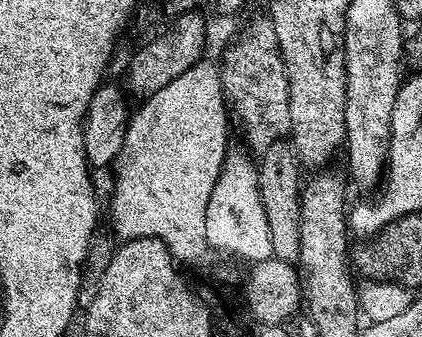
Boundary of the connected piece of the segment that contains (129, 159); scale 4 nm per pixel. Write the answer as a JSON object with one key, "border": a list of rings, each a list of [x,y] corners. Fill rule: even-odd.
{"border":[[[208,60],[199,61],[191,68],[187,68],[187,72],[183,72],[183,76],[177,77],[176,80],[171,80],[171,84],[167,84],[167,88],[159,88],[159,92],[155,92],[151,97],[144,99],[143,104],[138,106],[141,107],[139,107],[138,110],[135,110],[135,117],[132,117],[126,125],[125,143],[121,148],[121,155],[115,166],[114,192],[111,199],[111,206],[113,206],[114,230],[112,233],[121,240],[128,240],[131,238],[158,238],[158,240],[168,248],[170,254],[173,255],[178,263],[184,264],[184,262],[193,262],[196,258],[203,257],[209,250],[209,245],[207,244],[207,204],[211,200],[211,190],[215,188],[215,180],[219,180],[219,170],[223,168],[225,159],[224,157],[218,156],[218,158],[212,162],[211,159],[205,158],[204,152],[201,151],[200,140],[197,138],[188,138],[177,117],[189,118],[192,116],[193,110],[226,109],[227,99],[225,97],[225,90],[221,86],[220,69],[218,69],[214,63],[212,66]]]}

